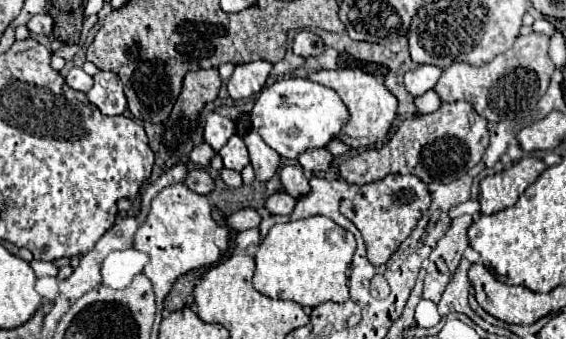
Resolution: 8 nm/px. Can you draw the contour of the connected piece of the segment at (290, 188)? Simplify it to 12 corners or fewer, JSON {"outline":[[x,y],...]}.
{"outline":[[282,167],[280,183],[294,199],[310,191],[300,167]]}

